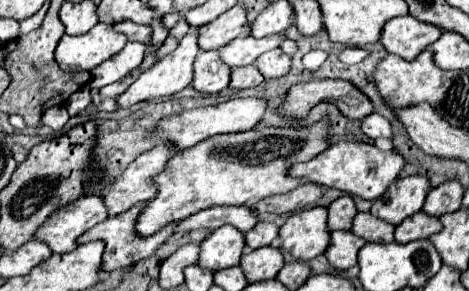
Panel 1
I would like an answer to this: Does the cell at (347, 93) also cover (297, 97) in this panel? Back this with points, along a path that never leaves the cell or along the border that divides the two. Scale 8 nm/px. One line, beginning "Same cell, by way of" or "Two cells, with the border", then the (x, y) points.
Same cell, by way of (322, 91)

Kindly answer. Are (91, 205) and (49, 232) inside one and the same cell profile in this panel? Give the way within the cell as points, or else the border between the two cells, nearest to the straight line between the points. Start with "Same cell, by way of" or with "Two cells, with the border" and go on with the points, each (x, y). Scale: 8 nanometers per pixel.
Same cell, by way of (70, 225)

